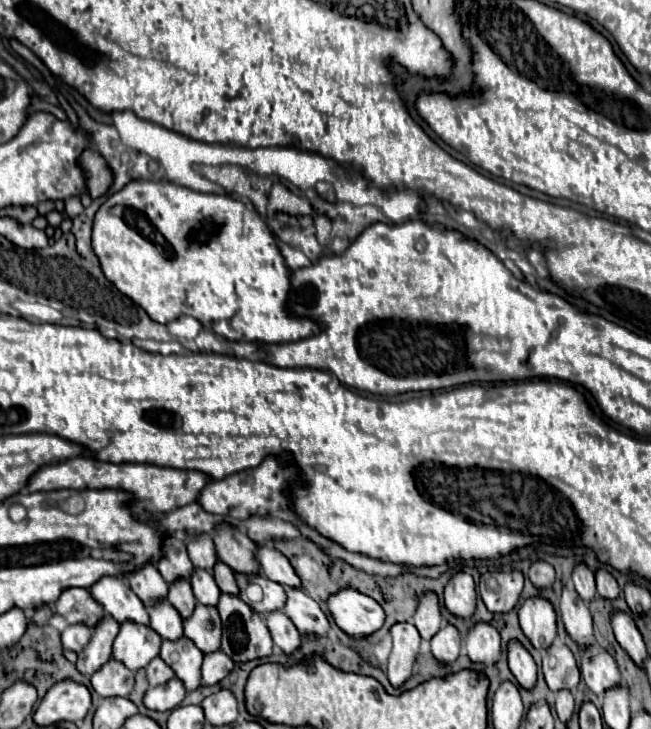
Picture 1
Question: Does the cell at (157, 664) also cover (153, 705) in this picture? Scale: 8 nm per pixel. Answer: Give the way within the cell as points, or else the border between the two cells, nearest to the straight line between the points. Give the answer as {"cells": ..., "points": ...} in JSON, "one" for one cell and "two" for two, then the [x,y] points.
{"cells":"two","points":[[149,687],[159,687],[160,685],[166,685],[166,683],[169,683],[170,679],[174,679],[175,676]]}

